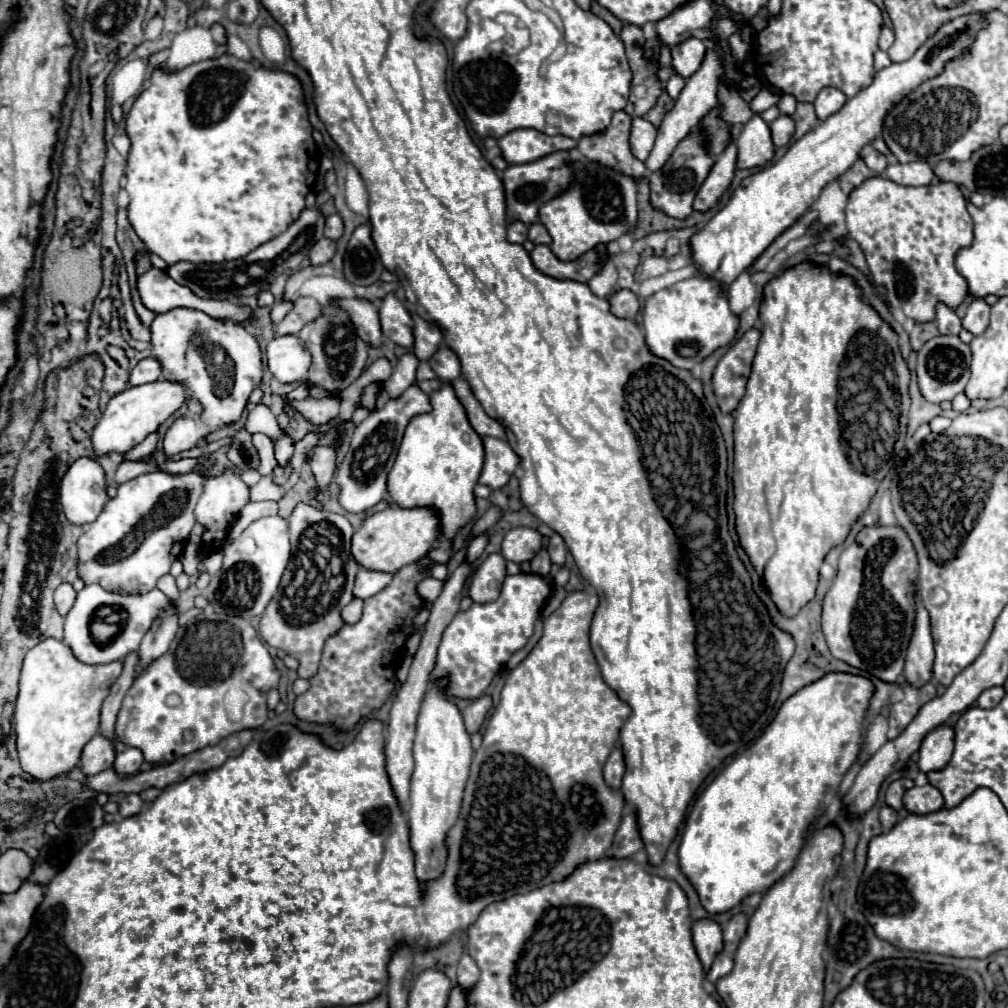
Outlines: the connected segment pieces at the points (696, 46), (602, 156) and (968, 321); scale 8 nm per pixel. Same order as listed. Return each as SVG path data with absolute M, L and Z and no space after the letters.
M687 39L685 43L679 43L677 47L671 49L671 57L673 57L673 69L677 75L681 75L683 79L691 77L699 67L701 61L705 57L705 43L701 39Z
M625 111L613 115L611 125L603 133L581 137L577 149L591 161L613 169L619 175L639 181L645 175L645 165L633 157L629 149L633 117Z
M977 299L969 305L967 315L963 317L963 329L971 335L981 335L989 325L989 305L983 299Z

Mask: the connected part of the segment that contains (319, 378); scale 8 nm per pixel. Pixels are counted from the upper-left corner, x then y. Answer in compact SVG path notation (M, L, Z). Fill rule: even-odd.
M333 303L323 305L321 315L303 327L299 337L303 339L303 343L313 355L313 363L307 373L307 385L309 385L311 397L323 399L323 397L339 395L345 387L349 387L363 373L367 345L355 333L351 317L343 307L333 305Z

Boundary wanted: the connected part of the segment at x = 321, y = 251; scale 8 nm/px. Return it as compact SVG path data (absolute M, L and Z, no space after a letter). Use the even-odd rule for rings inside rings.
M327 237L319 239L319 241L313 245L311 253L309 253L311 265L321 265L321 263L327 263L327 261L335 255L335 251L337 251L337 243L335 243L333 239L327 239Z

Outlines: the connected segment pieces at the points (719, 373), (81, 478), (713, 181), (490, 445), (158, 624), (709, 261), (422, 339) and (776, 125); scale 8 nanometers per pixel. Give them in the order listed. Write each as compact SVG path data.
M749 329L717 363L713 371L713 391L721 413L733 413L743 399L759 339L761 331Z
M77 459L61 481L61 505L65 517L75 525L87 525L103 511L107 497L105 471L97 459Z
M731 143L717 157L713 171L709 173L709 177L701 185L701 191L697 191L697 197L693 203L695 211L709 211L719 203L719 199L723 197L723 193L729 189L729 185L733 181L735 159L737 159L737 149L735 149L735 143Z
M483 437L483 447L485 447L485 463L479 475L479 483L491 489L499 489L507 485L509 477L515 473L521 459L505 439Z
M169 599L167 609L163 609L161 615L155 617L151 629L145 633L141 647L139 647L137 673L141 673L153 659L161 657L169 649L169 645L175 639L175 633L179 629L179 623L177 623L179 613L181 613L181 607L179 607L177 599Z
M987 13L961 15L941 25L911 59L891 63L889 67L877 71L871 85L863 87L855 97L847 99L837 113L795 141L781 161L743 179L733 191L731 201L699 233L691 237L697 267L707 277L727 287L815 203L825 185L833 183L859 159L861 149L881 135L887 113L919 85L939 77L949 61L969 53L975 35L985 27Z
M413 313L413 321L415 321L415 327L413 327L413 333L415 333L415 347L413 347L415 357L419 361L429 361L437 353L437 349L441 347L443 335L441 335L437 325L427 323L417 313Z
M779 115L773 123L771 123L771 135L773 135L773 143L775 147L783 147L791 141L795 133L795 121L789 115Z

